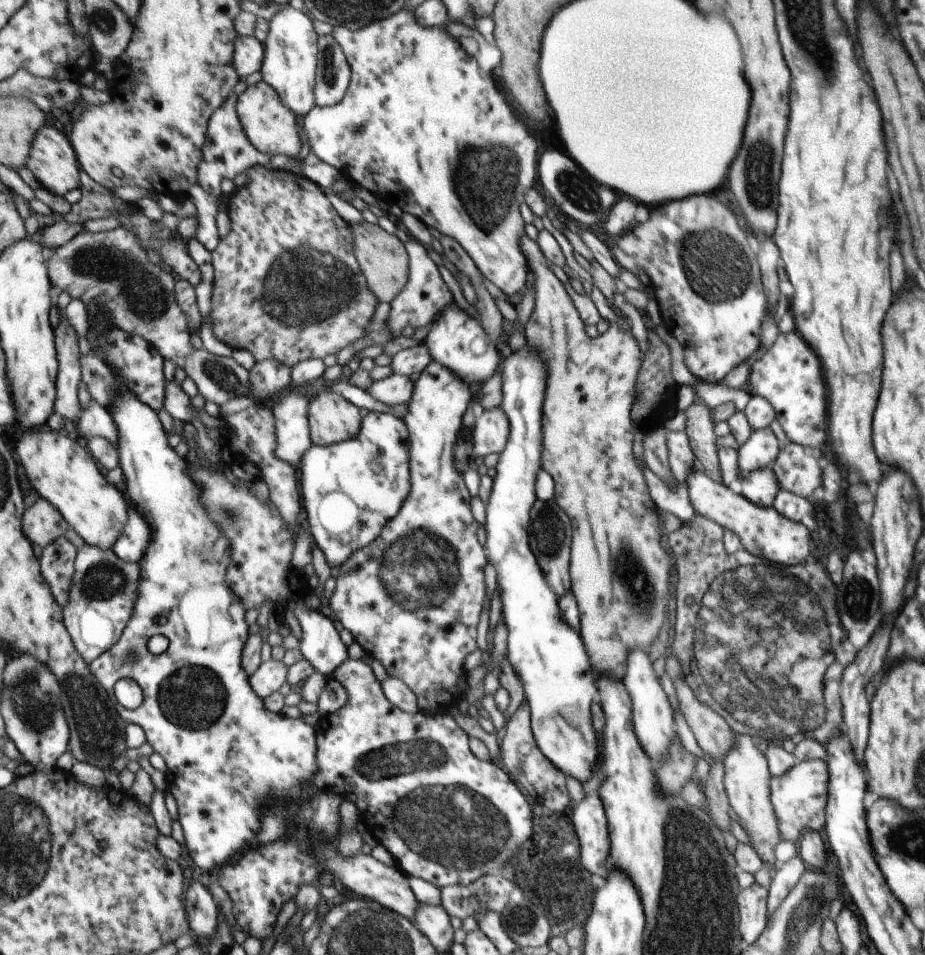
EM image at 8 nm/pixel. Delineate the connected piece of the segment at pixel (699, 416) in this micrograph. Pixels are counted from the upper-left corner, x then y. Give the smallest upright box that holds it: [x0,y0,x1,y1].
[684,401,717,472]

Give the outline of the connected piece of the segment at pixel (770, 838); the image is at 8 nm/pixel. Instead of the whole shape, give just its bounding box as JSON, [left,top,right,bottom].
[722,735,784,864]

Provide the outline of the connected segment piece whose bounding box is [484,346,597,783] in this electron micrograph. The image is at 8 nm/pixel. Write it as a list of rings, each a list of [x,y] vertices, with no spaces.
[[[526,346],[519,354],[511,352],[501,362],[499,368],[502,374],[502,404],[499,406],[508,418],[510,431],[503,450],[499,453],[499,460],[495,466],[495,479],[492,480],[491,494],[485,506],[485,536],[488,556],[487,562],[495,566],[496,584],[501,588],[501,614],[507,628],[507,643],[505,662],[511,664],[520,676],[524,700],[530,708],[530,727],[538,749],[550,759],[554,766],[563,774],[575,778],[580,783],[589,781],[593,764],[597,760],[597,736],[591,728],[590,704],[595,694],[593,674],[588,654],[583,650],[582,640],[569,630],[562,621],[561,608],[557,606],[554,591],[547,586],[540,573],[537,561],[528,545],[528,528],[530,525],[529,511],[535,502],[534,480],[535,472],[539,470],[539,454],[541,454],[543,386],[545,386],[546,370],[543,361],[537,358],[538,353],[527,349]]]

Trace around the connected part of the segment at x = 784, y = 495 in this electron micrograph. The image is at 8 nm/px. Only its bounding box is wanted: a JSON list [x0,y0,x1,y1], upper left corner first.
[772,489,817,532]

